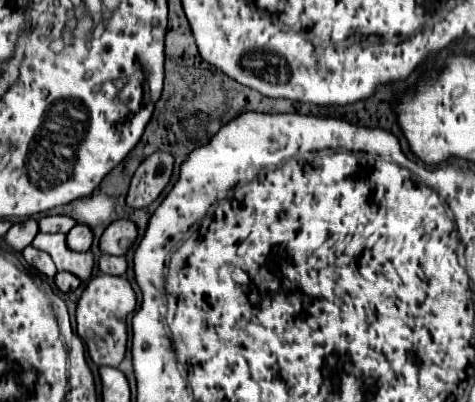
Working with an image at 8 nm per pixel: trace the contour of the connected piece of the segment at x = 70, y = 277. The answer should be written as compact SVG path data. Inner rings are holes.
M57 273L55 275L55 283L57 283L57 287L63 291L63 293L67 293L67 291L73 291L73 289L77 289L79 287L79 279L77 279L77 275L73 275L73 273Z

